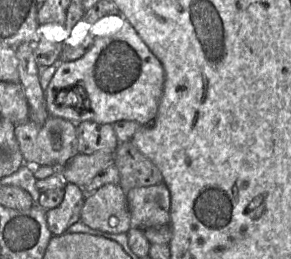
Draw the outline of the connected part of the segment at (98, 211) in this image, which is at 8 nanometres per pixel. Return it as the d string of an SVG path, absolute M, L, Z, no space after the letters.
M106 184L84 198L80 221L95 230L127 233L131 229L125 191L116 184Z

